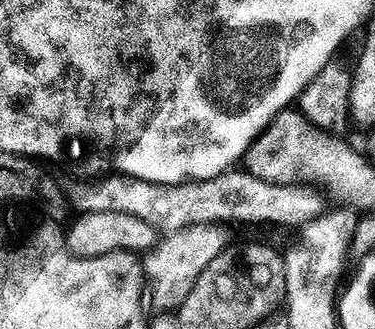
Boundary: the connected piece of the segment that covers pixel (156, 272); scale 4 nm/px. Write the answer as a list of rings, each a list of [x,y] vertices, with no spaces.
[[[203,223],[187,227],[181,231],[165,234],[151,251],[143,256],[142,266],[145,280],[152,283],[152,303],[156,309],[175,308],[182,298],[182,292],[210,265],[210,261],[218,254],[221,228]]]

